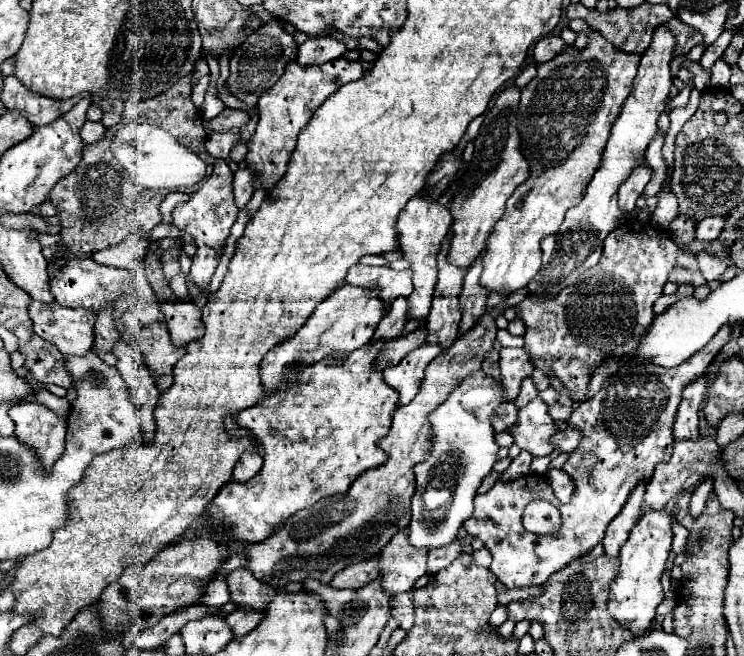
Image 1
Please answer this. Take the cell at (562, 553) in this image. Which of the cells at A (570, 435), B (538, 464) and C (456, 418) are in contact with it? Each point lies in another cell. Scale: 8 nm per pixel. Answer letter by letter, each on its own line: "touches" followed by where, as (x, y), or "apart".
A: touches (579, 440)
B: touches (535, 473)
C: touches (472, 511)

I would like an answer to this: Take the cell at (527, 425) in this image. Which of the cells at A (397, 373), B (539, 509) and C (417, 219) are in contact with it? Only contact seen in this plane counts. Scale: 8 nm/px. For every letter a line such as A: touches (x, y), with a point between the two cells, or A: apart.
A: apart
B: apart
C: apart

